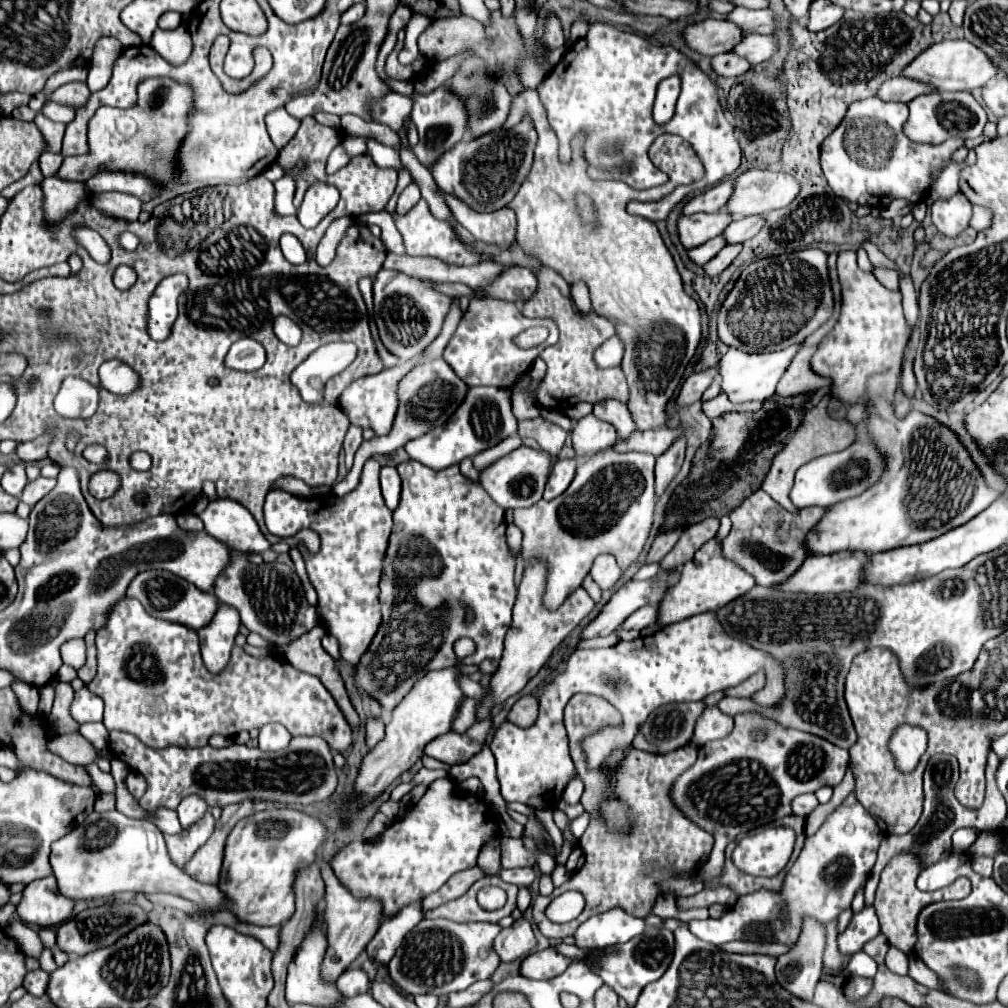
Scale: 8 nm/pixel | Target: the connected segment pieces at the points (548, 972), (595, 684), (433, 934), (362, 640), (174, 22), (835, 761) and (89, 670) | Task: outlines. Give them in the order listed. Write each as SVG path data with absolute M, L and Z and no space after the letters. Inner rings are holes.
M548 947L524 957L518 971L522 977L528 977L528 979L552 979L558 973L562 973L572 961L574 959L564 957L556 953L552 947Z
M706 611L686 621L672 623L650 637L620 641L610 649L574 651L564 673L542 687L542 693L538 697L538 719L526 729L520 729L509 721L496 729L490 749L494 749L496 757L496 777L500 783L500 793L506 803L520 801L534 809L558 807L566 785L578 775L568 753L568 735L562 721L564 707L576 693L604 697L622 713L624 719L620 729L602 729L600 733L596 733L596 737L588 741L590 749L586 751L592 761L596 757L594 749L598 749L594 741L618 739L618 743L612 745L612 751L632 745L638 729L656 707L674 701L702 701L714 691L736 687L758 671L766 673L766 685L750 699L760 707L780 705L782 697L786 697L784 667L768 653L758 651L736 637L730 637L714 611Z
M422 919L406 937L404 943L394 953L388 971L394 985L406 995L448 995L454 991L462 991L476 981L490 979L490 975L500 965L498 955L492 951L492 941L500 933L500 925L496 923L456 923L450 919Z
M370 457L364 463L358 487L344 497L330 493L302 499L286 491L270 491L264 505L266 527L270 533L288 537L296 535L300 529L314 529L320 535L320 551L316 555L302 553L306 561L306 573L318 593L316 611L320 621L326 633L338 639L340 657L352 667L356 667L360 657L368 651L382 621L378 583L382 575L384 551L388 547L388 535L392 529L392 511L386 507L380 495L378 471L380 463Z
M174 11L164 13L164 15L160 17L160 21L158 21L158 27L160 27L160 29L174 29L174 27L178 27L178 25L180 25L180 13L174 13Z
M756 713L736 715L732 733L724 739L702 745L696 763L670 785L670 799L674 807L716 839L712 859L698 871L704 887L708 887L708 883L724 871L724 851L732 839L754 827L792 815L790 805L796 795L814 793L824 785L838 785L846 767L848 751L822 737L814 737L798 729L786 729ZM754 731L764 731L766 737L754 739Z
M96 632L87 633L84 640L86 643L86 663L77 671L77 676L87 685L94 679L97 672L97 649L95 645Z

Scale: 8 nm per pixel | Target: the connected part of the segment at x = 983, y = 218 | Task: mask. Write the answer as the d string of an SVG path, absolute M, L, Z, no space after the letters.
M974 206L970 227L976 229L976 231L984 231L990 225L992 225L992 211L986 209L986 207Z

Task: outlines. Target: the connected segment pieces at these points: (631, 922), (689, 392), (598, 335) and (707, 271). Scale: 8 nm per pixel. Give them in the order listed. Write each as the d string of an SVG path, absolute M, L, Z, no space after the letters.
M614 907L610 911L592 915L586 919L574 933L578 947L592 947L592 949L604 949L614 947L618 943L630 941L638 933L644 931L644 921L638 917L632 917L624 913L620 907Z
M710 367L710 369L700 371L700 373L692 373L692 375L684 381L684 385L680 387L678 397L674 399L676 407L686 407L686 405L692 405L692 403L700 401L704 389L710 385L712 379L716 379L716 375L718 375L718 369L716 369L716 367Z
M540 265L536 271L536 279L538 279L538 289L534 291L534 295L530 299L526 299L522 303L522 313L526 317L550 315L550 317L554 317L554 321L560 327L558 343L540 353L540 357L548 365L548 373L534 391L536 401L546 409L550 409L550 407L566 409L580 401L598 403L606 397L614 397L618 401L628 401L628 385L626 385L626 377L622 377L622 371L620 369L600 369L594 365L594 359L592 359L592 351L598 345L602 345L608 337L614 335L614 325L610 325L610 321L598 317L596 313L580 315L580 311L576 309L576 305L570 297L570 287L562 279L562 275L558 271L554 271L552 267Z
M726 245L714 259L710 259L706 265L704 265L704 275L708 277L716 277L718 273L722 273L730 263L732 259L742 251L742 245Z

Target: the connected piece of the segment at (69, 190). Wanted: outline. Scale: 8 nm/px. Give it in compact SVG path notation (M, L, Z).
M46 177L40 183L40 187L44 193L44 201L42 201L44 218L52 228L72 214L79 202L88 196L84 183L58 181L56 177Z

